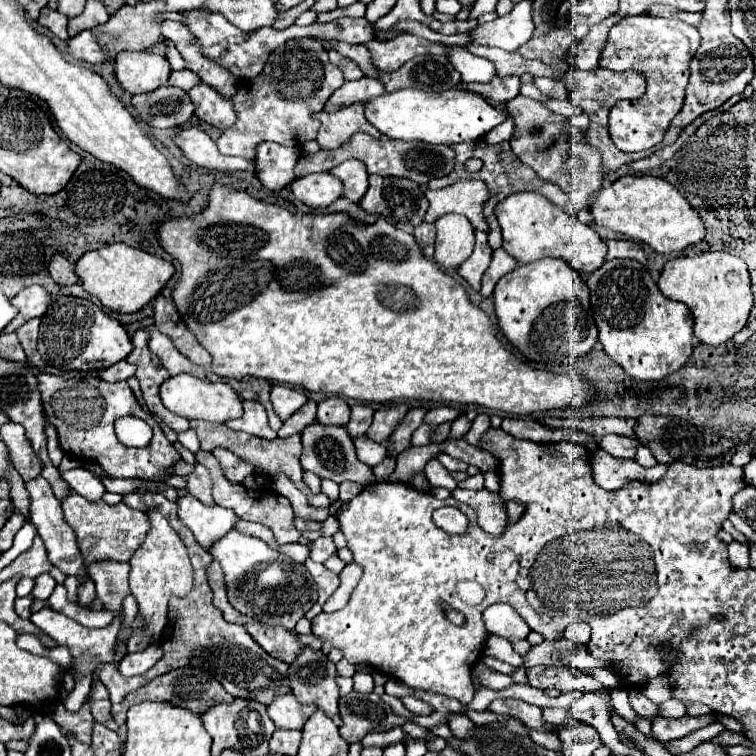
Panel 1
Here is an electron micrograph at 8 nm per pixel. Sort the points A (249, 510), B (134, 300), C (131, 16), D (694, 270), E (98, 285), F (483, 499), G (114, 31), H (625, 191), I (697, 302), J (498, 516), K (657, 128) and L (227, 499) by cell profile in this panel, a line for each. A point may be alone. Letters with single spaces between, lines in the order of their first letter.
A L
B E
C G
D I
F J
H
K

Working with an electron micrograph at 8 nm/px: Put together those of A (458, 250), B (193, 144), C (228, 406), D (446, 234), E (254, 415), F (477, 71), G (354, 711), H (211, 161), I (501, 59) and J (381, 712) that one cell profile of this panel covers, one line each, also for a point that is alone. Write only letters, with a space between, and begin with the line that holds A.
A D
B H
C
E
F
G J
I

